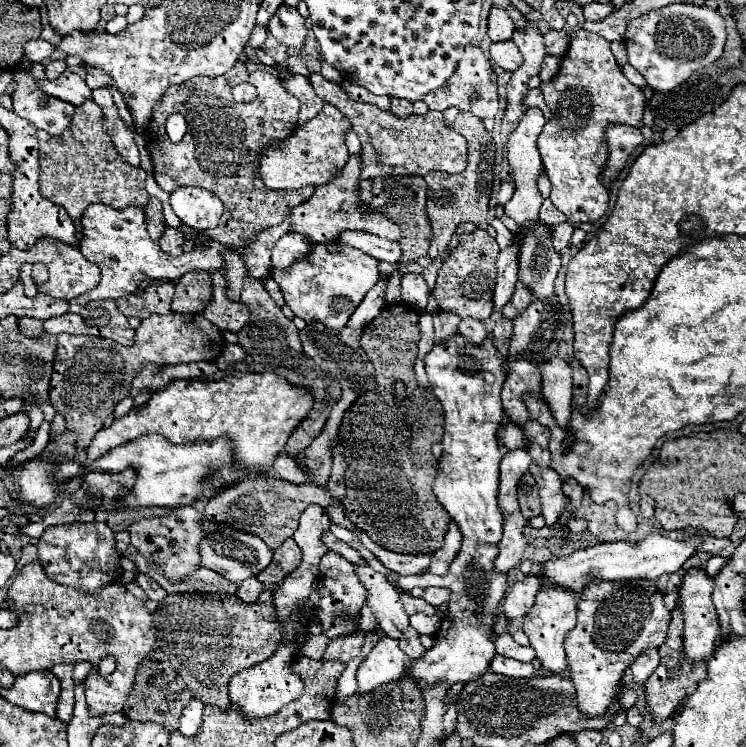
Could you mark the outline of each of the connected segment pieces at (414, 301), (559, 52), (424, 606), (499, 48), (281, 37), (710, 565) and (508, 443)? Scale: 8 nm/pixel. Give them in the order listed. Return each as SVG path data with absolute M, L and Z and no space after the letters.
M407 273L402 276L402 301L415 310L424 311L430 290L421 274Z
M548 30L544 34L544 42L546 42L546 54L556 54L556 56L564 56L566 48L568 48L568 34L564 30L556 32L556 30Z
M400 596L400 600L402 600L404 610L406 610L406 614L408 614L408 616L412 616L412 614L416 614L416 612L422 612L422 614L428 614L428 616L436 614L436 608L434 608L432 604L428 604L426 600L422 600L422 598L414 598L414 596Z
M512 40L506 42L492 42L490 44L490 58L504 70L514 72L520 68L520 50Z
M282 4L278 12L270 18L268 30L280 44L286 44L290 48L302 48L308 38L304 18L298 14L294 6L286 6L286 4Z
M712 556L712 558L706 562L706 566L704 566L706 576L708 576L708 578L714 578L714 574L720 572L720 568L722 568L724 564L726 564L726 558L722 558L722 556Z
M508 418L502 420L502 428L498 432L498 442L504 444L508 450L516 450L516 448L526 448L526 440L524 440L524 434L522 430L512 424Z

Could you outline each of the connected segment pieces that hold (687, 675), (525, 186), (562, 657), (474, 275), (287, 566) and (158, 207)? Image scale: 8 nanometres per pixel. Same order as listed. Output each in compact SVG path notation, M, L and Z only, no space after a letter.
M678 610L672 612L668 636L666 636L664 644L658 648L658 652L660 652L660 666L654 672L654 676L646 680L644 688L646 688L646 710L652 714L652 720L656 724L662 724L666 718L670 718L674 714L674 710L688 696L686 686L696 686L706 678L706 662L686 660L686 656L682 652L682 616Z
M530 108L528 110L528 116L524 116L524 120L520 120L520 124L516 126L516 130L510 134L508 142L506 142L506 150L508 150L508 160L510 160L510 166L514 168L514 182L516 182L516 192L514 196L510 198L510 202L504 206L504 214L514 218L516 224L518 224L518 230L520 230L520 224L526 224L528 220L534 220L538 218L538 210L542 206L542 194L538 192L536 188L536 178L542 170L542 160L540 160L540 152L536 148L536 140L544 128L544 114L540 108Z
M552 584L542 586L532 610L524 616L524 624L522 624L522 630L530 638L530 646L536 650L536 658L542 662L542 672L558 674L564 678L568 676L564 640L568 632L574 628L574 624L576 624L574 592L564 592L564 588L552 588Z
M486 230L462 234L458 246L446 256L442 268L438 270L436 288L432 290L432 296L438 300L440 310L458 314L460 318L474 318L484 322L492 314L492 288L496 284L498 254L498 242Z
M288 538L282 548L274 550L274 558L272 558L270 566L264 568L256 578L262 584L278 584L296 566L300 566L300 548L292 538Z
M150 196L150 204L148 204L148 210L146 210L146 222L148 222L150 238L158 244L158 240L162 238L162 232L166 228L166 222L164 222L164 216L162 216L162 204L154 196Z

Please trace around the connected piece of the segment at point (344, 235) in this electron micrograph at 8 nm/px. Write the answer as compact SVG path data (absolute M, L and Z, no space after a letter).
M340 232L338 240L342 244L350 244L352 248L362 250L364 254L376 258L376 260L384 260L384 262L398 262L400 260L400 244L398 242L390 242L384 240L376 234L366 234L366 232Z

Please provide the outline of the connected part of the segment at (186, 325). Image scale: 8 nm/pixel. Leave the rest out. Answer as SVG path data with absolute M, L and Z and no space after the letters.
M168 312L168 314L152 314L148 316L136 330L134 344L122 346L110 338L100 336L72 336L72 334L58 334L58 350L54 358L54 374L50 380L50 404L56 408L58 414L62 414L68 422L68 430L76 436L76 452L82 452L94 434L102 428L104 420L114 412L114 406L124 400L130 394L132 380L140 372L144 364L188 364L188 362L212 362L216 356L220 356L224 348L224 336L222 330L208 322L202 314L188 314L188 312Z

